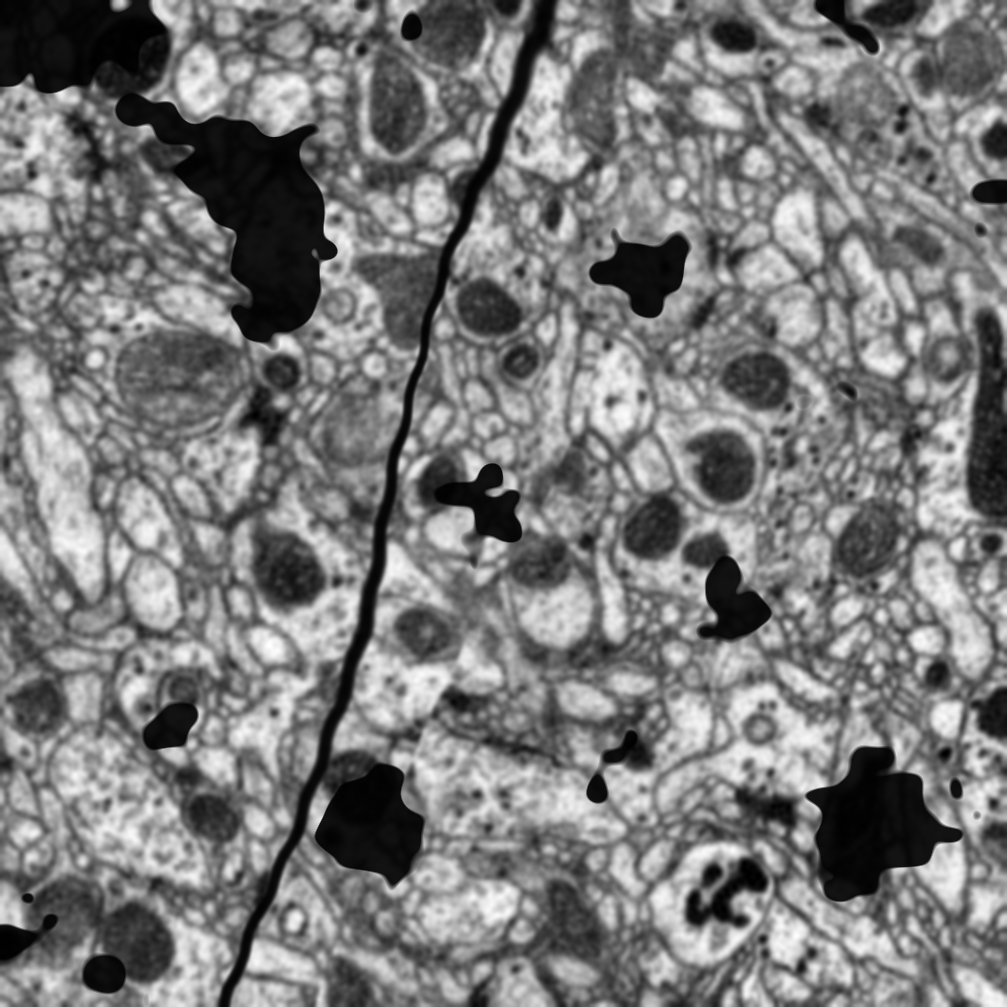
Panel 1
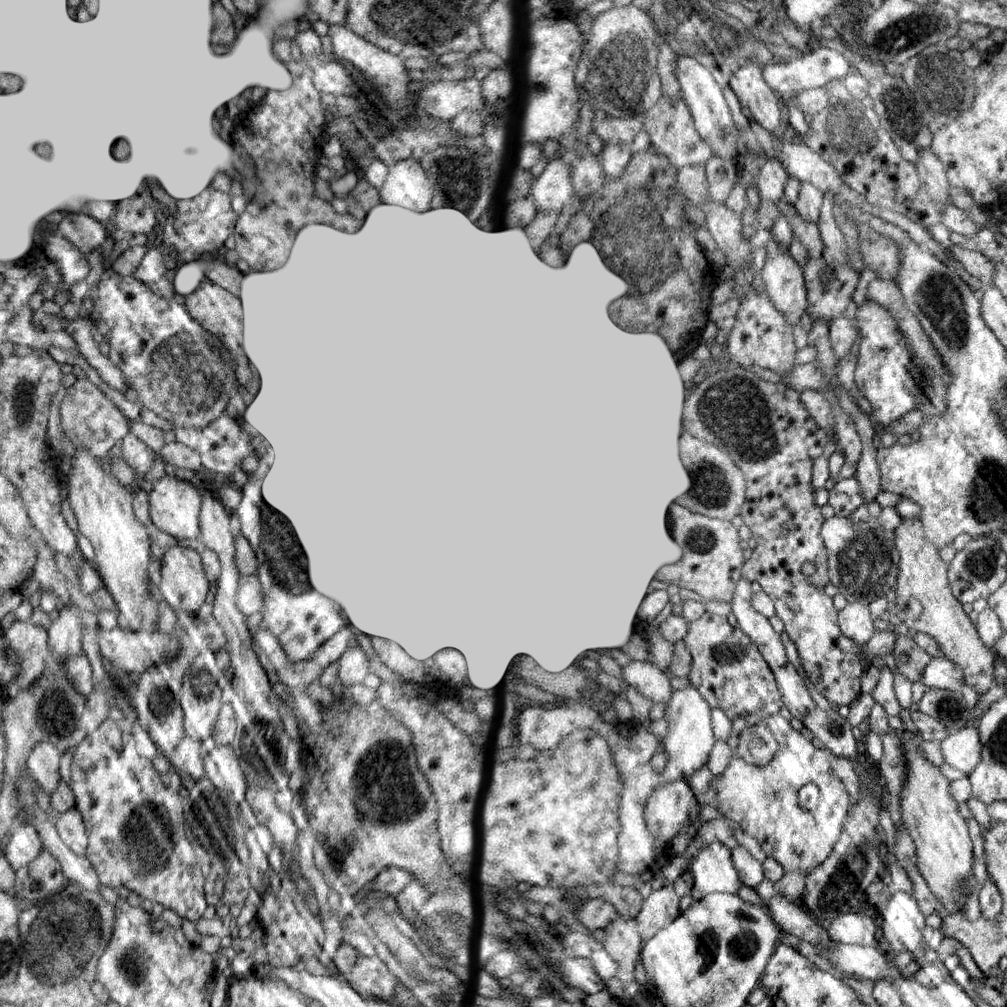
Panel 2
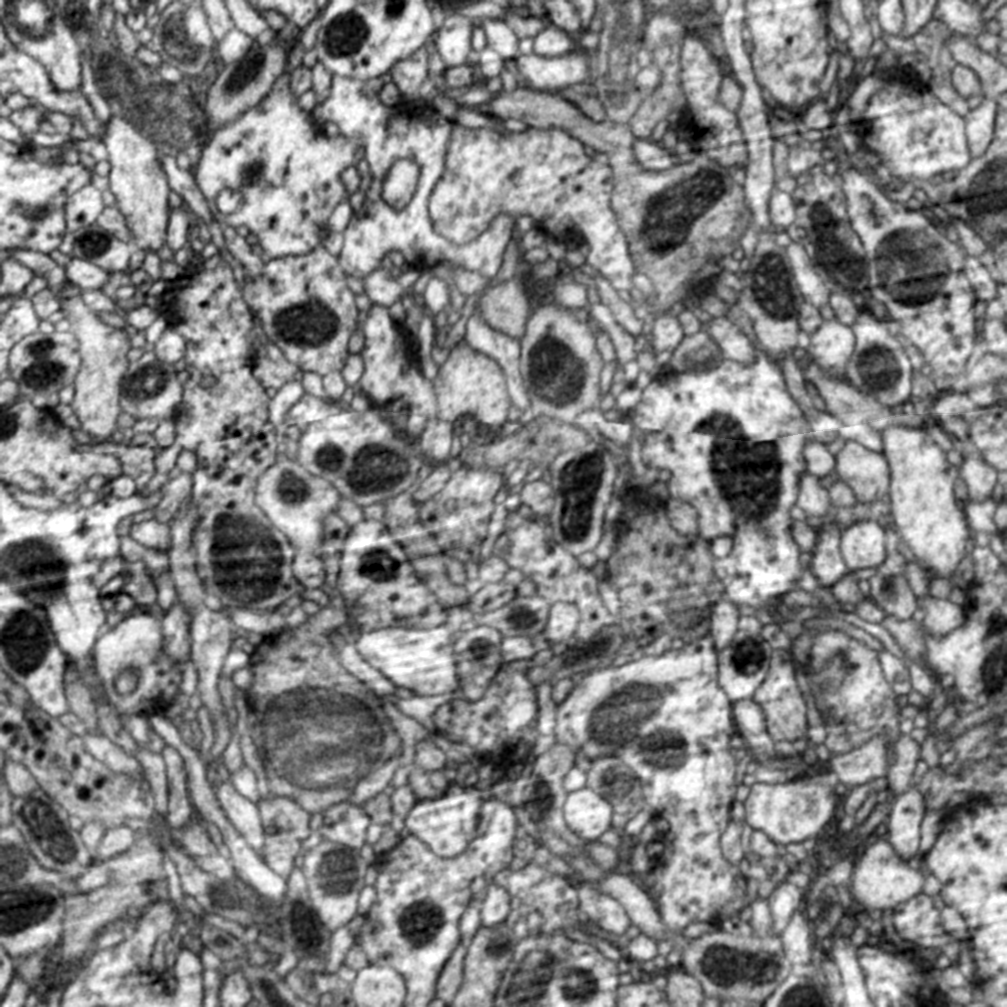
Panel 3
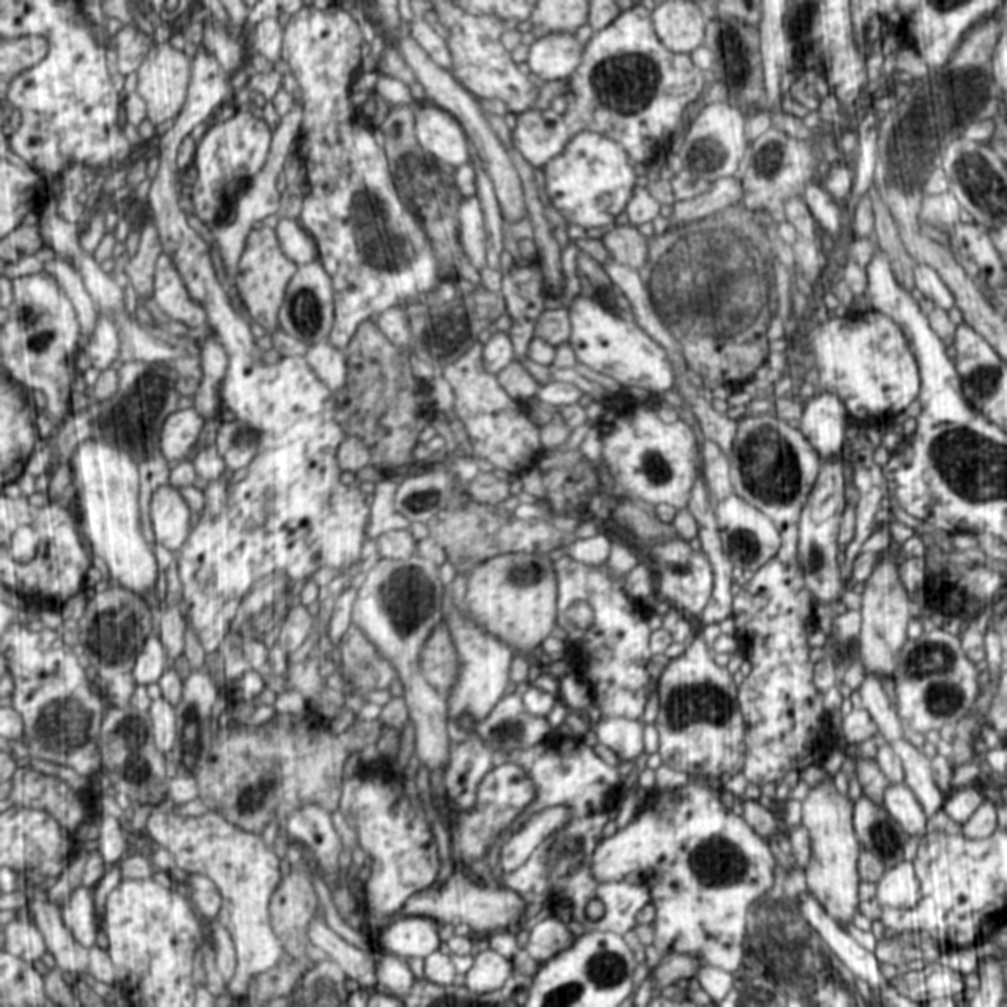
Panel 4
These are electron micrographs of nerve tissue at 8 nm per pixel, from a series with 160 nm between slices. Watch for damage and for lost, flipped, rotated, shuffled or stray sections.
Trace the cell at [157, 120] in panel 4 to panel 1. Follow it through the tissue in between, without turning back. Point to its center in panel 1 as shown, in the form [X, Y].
[16, 213]

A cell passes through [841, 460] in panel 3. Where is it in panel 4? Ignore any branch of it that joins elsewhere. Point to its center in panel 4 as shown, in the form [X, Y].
[170, 514]

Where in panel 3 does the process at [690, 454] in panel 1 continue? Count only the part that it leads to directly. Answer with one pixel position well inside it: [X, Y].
[297, 501]

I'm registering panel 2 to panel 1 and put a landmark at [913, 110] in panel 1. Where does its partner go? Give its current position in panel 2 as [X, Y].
[893, 142]

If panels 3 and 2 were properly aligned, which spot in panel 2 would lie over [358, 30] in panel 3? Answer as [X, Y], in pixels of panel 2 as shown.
[723, 952]

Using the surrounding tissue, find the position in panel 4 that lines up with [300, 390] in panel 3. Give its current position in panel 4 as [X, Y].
[707, 633]

